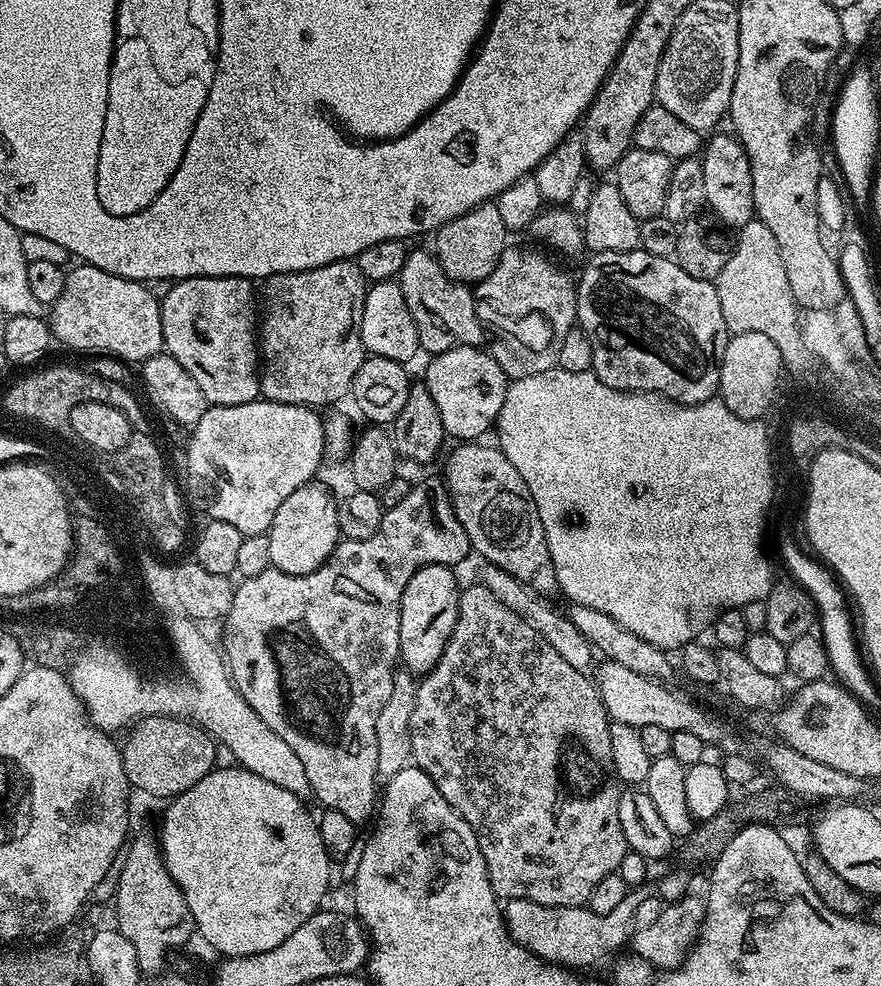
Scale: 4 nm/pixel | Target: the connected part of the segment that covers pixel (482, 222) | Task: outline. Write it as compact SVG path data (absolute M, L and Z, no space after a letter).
M489 202L479 204L474 210L437 228L434 239L436 239L434 255L444 273L460 284L475 286L493 273L499 256L510 244L510 233L506 222L502 222L502 214L498 214L496 203Z

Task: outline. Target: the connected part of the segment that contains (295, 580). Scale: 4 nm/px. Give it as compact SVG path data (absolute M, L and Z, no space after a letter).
M443 479L424 480L413 483L410 494L398 502L398 506L387 509L382 518L382 526L374 534L374 538L365 540L345 540L341 539L336 549L330 554L330 558L321 568L314 570L310 574L295 576L279 572L277 568L271 567L266 569L262 574L245 576L235 585L236 593L234 602L230 602L228 615L222 621L224 627L224 644L222 643L222 652L226 657L226 663L232 678L232 683L246 698L246 702L298 754L302 766L306 766L306 778L312 787L312 796L320 799L324 803L325 809L346 814L350 822L357 826L363 825L363 820L371 821L374 816L374 809L378 804L378 714L382 706L390 698L394 690L394 674L398 671L398 661L400 659L400 603L402 602L402 590L406 590L406 582L414 578L414 574L420 568L425 568L431 564L446 564L457 566L468 554L473 551L472 544L468 541L466 530L463 529L462 523L455 516L455 510L452 508L452 500L449 496L448 488Z

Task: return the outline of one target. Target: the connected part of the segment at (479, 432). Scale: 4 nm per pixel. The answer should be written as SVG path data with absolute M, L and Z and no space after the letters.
M483 347L455 348L437 352L431 357L422 376L430 395L438 405L438 414L442 414L442 426L449 437L456 442L476 442L487 432L493 431L510 377L492 356L491 351Z

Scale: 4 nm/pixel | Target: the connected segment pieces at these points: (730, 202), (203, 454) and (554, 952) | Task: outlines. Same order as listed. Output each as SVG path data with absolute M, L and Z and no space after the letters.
M727 131L719 132L712 134L717 136L709 135L702 148L702 175L706 186L706 205L710 212L712 208L713 214L722 223L729 224L732 230L739 230L756 215L750 158L746 154L744 145L736 139L735 135Z
M257 398L245 404L221 404L208 407L206 414L202 414L200 421L191 429L192 437L188 440L189 470L196 476L205 476L212 483L213 490L216 491L216 497L213 498L207 515L218 522L230 522L230 526L235 526L244 537L265 535L268 527L274 522L274 514L278 514L278 506L282 506L282 502L286 502L286 498L290 498L290 494L294 494L294 490L298 490L303 484L313 483L315 476L312 475L319 470L320 463L326 460L324 420L316 412L319 411L315 407L306 404L283 404L282 402L274 402L263 398Z
M630 890L625 898L622 898L621 904L617 905L610 914L602 915L590 911L587 906L578 907L554 907L544 906L542 903L532 902L530 899L512 899L505 903L505 924L508 932L515 938L519 944L527 948L529 952L551 964L559 964L560 967L567 967L574 970L582 970L584 966L590 966L602 959L608 952L618 949L620 946L627 945L631 936L637 929L637 923L634 920L638 916L639 893Z

